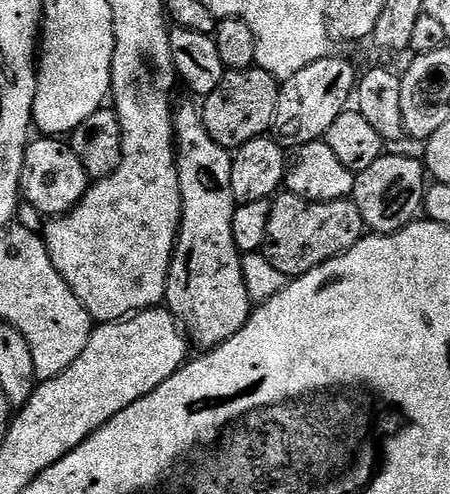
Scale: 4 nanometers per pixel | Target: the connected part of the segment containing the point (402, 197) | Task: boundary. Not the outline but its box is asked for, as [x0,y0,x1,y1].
[351,153,427,234]

